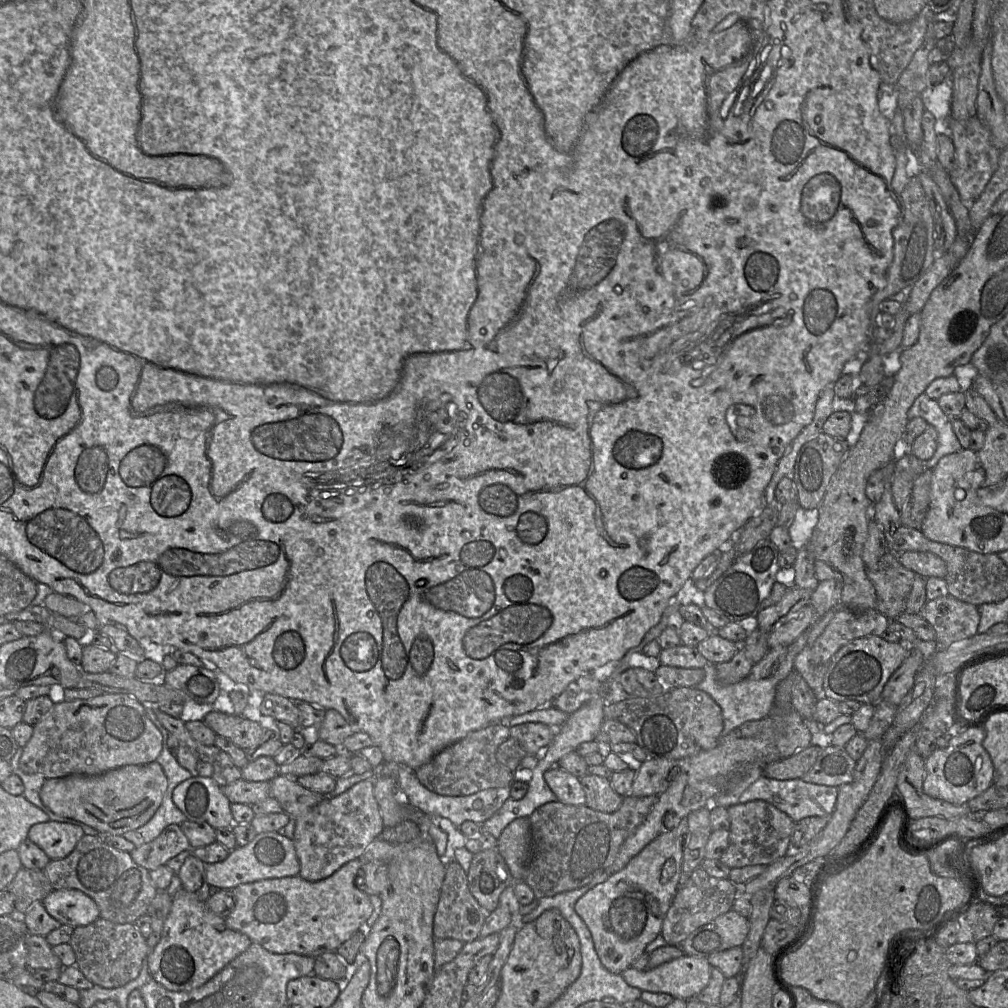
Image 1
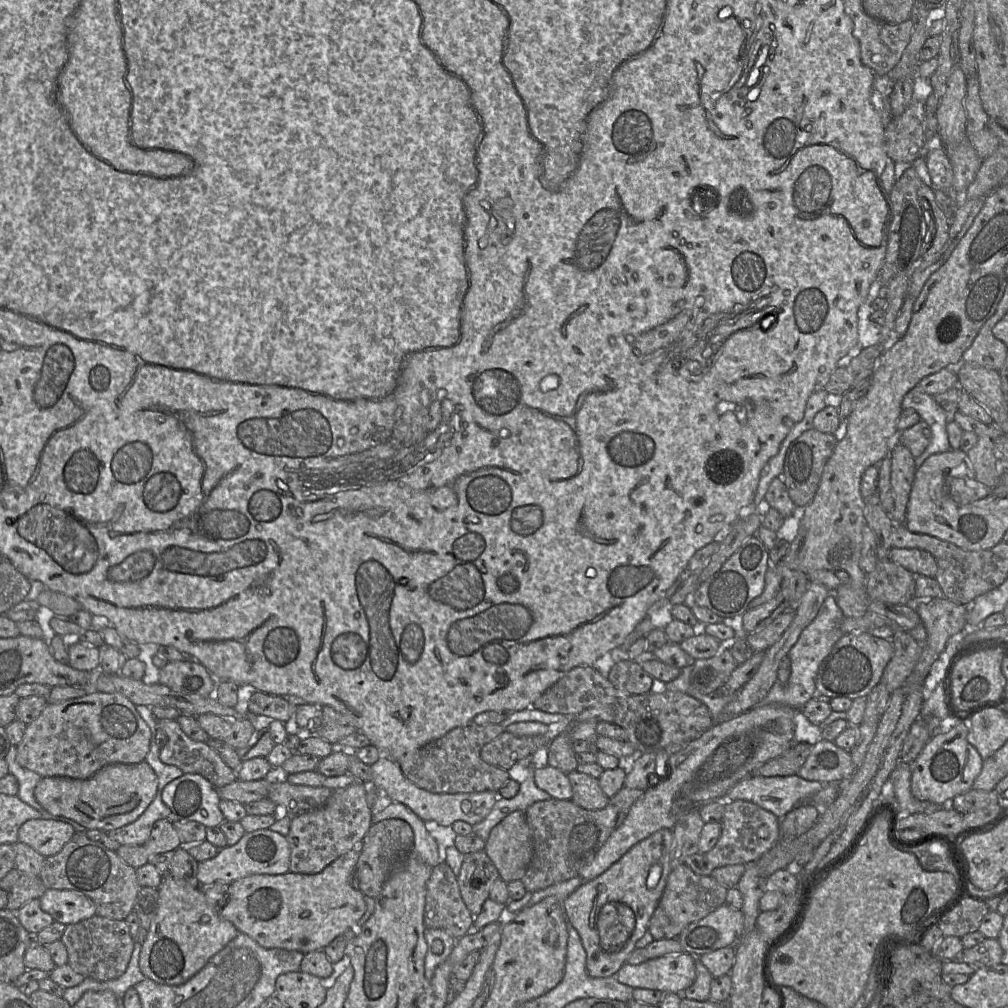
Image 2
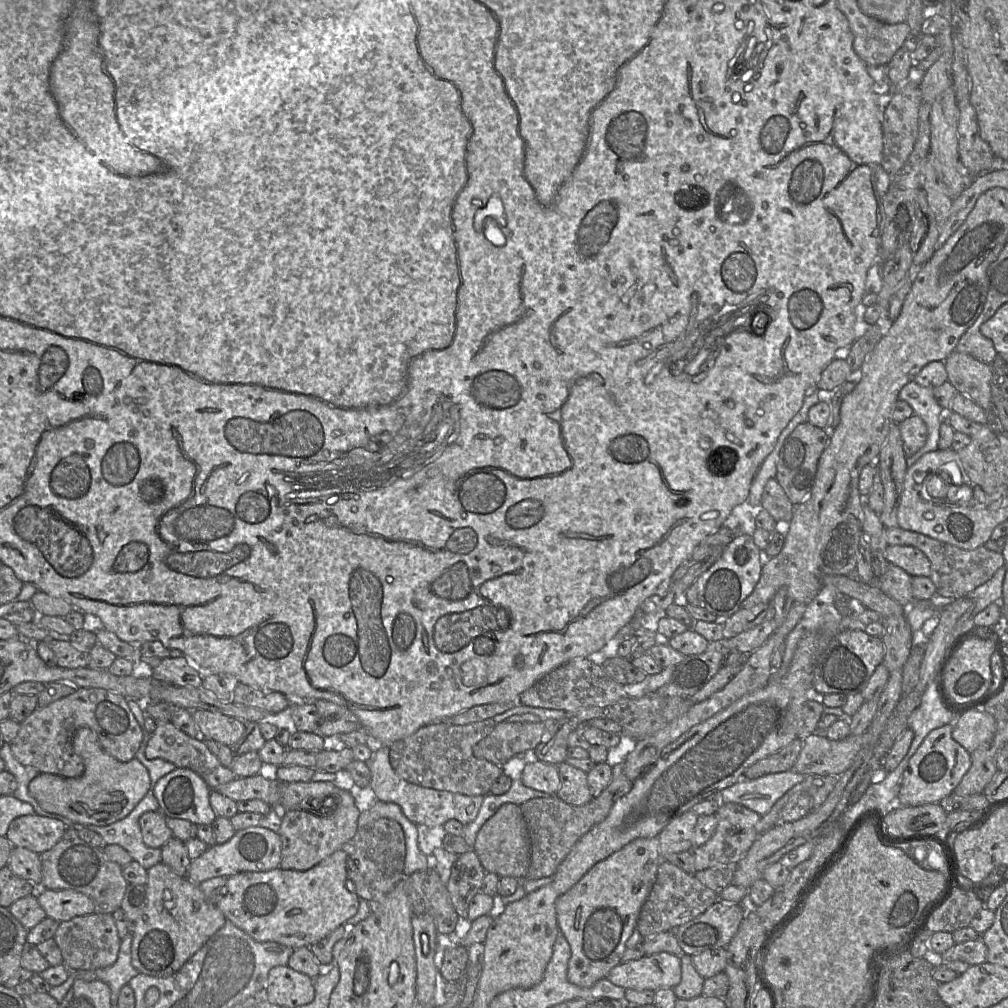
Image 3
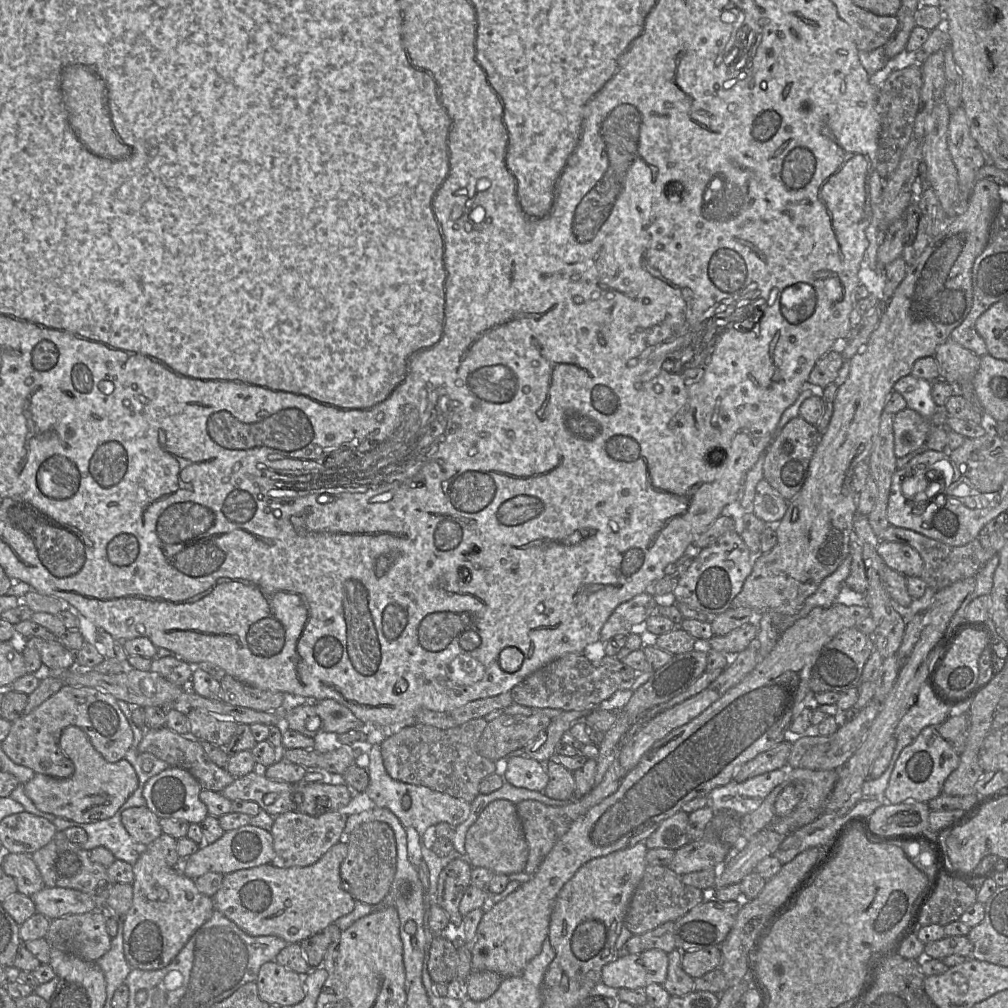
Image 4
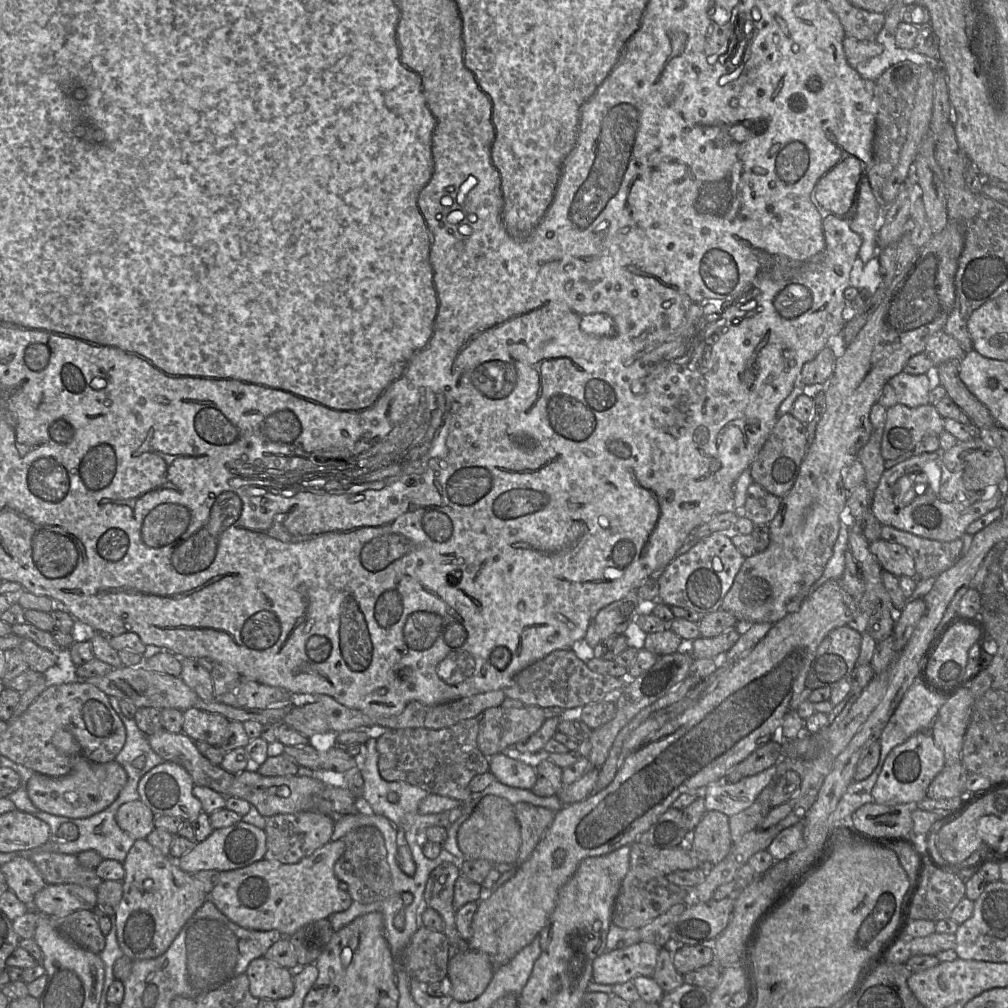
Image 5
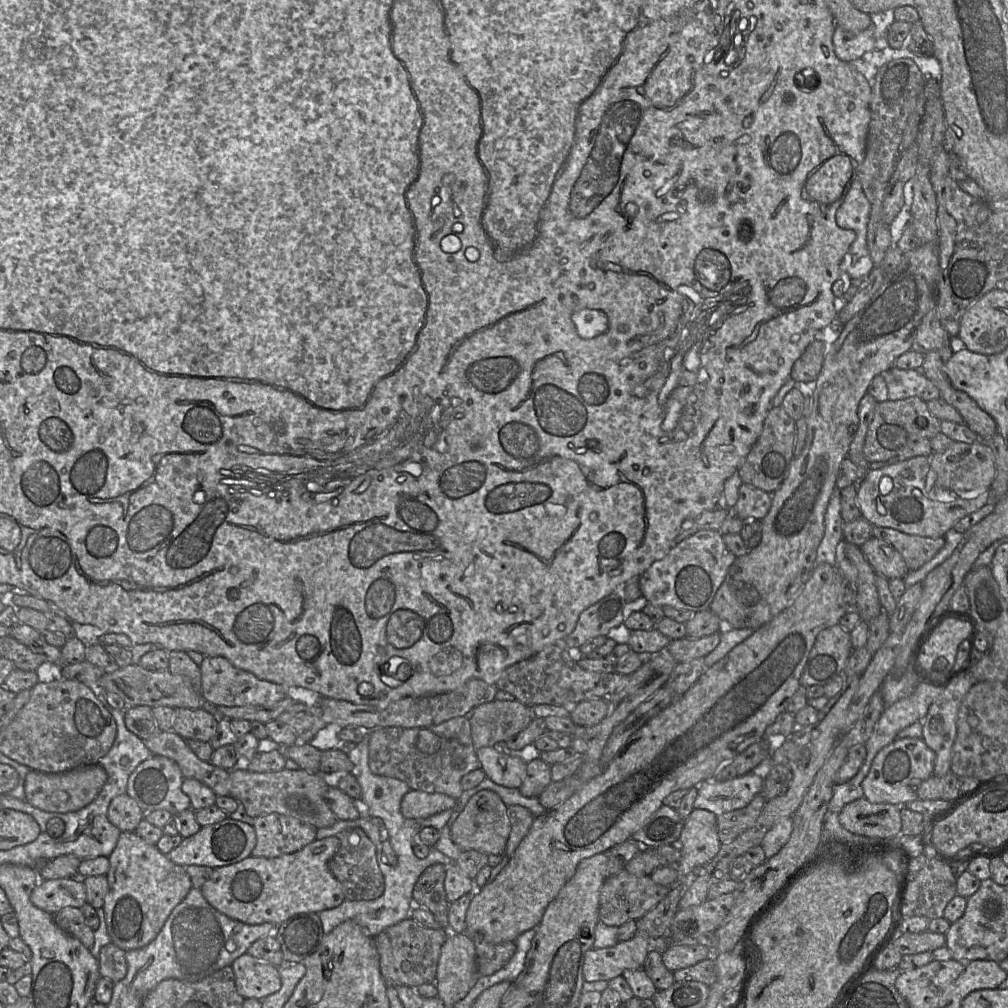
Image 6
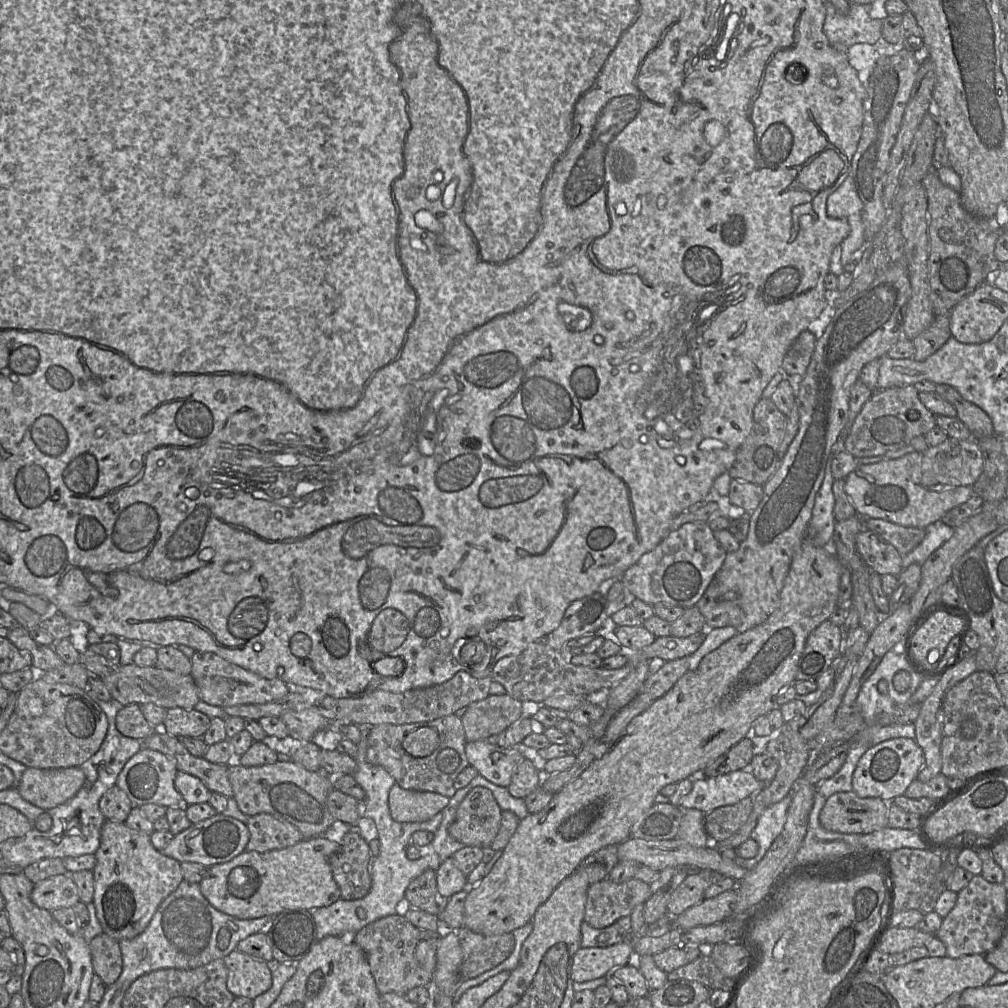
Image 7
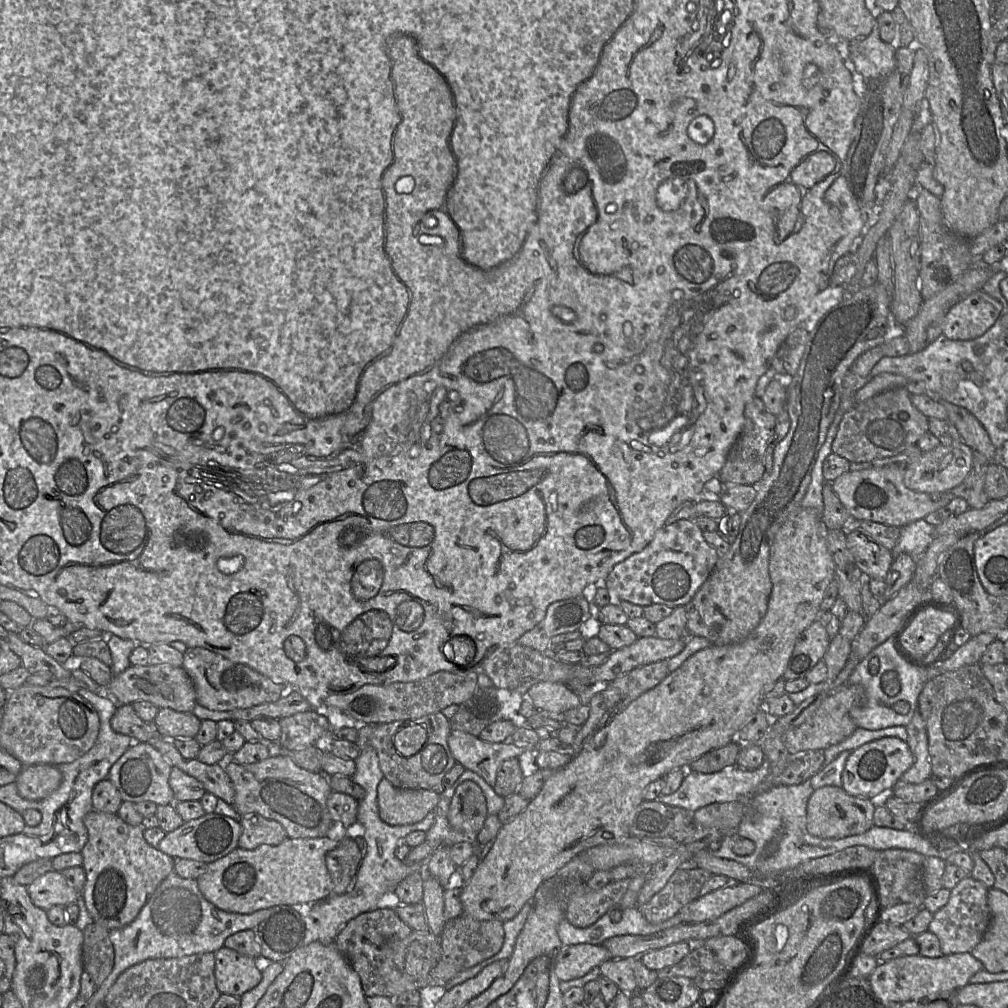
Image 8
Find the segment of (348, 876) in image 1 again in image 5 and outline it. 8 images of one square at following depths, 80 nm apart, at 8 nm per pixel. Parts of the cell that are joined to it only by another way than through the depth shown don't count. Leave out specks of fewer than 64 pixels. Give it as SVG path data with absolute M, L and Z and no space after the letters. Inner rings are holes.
M340 839L328 842L294 864L263 859L243 868L221 871L208 899L241 927L277 930L283 937L288 937L306 924L328 919L334 913L347 910L353 903L334 873L334 864L344 850L345 843Z

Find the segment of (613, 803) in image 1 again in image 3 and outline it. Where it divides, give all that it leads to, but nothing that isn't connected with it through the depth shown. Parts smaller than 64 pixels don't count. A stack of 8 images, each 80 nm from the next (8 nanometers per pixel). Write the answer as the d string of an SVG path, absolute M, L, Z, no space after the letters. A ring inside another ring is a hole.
M566 762L557 765L557 769L561 782L556 794L558 798L571 805L584 805L594 798L586 772L576 769Z

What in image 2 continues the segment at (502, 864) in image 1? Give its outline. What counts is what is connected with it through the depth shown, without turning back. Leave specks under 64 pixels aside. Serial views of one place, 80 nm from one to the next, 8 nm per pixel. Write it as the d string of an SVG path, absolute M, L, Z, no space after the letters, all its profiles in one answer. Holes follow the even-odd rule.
M483 850L464 855L457 881L464 903L470 913L476 917L489 898L492 883L500 878L500 875Z

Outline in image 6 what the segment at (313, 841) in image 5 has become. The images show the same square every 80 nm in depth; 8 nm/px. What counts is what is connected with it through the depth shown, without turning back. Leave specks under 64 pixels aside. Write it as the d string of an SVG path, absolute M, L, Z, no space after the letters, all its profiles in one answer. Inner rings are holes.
M277 813L254 819L256 845L252 856L275 858L297 852L315 841L317 829L300 820Z

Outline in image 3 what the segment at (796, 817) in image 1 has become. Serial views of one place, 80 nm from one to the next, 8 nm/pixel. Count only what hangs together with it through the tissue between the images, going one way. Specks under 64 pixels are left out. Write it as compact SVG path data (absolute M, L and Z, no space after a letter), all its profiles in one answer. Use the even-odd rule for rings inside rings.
M793 770L767 774L755 779L741 779L722 790L717 799L721 804L741 804L762 816L804 779L805 775Z

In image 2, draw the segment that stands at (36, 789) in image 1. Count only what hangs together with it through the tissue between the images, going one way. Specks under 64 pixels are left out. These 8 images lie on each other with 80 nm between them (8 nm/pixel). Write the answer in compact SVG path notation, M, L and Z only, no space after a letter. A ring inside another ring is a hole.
M11 745L7 755L5 756L4 760L8 766L8 771L10 774L14 775L16 777L16 779L18 780L18 784L19 784L19 790L17 793L17 797L24 803L30 805L31 807L33 807L34 809L36 809L41 815L43 819L47 819L47 820L56 820L56 821L62 821L65 822L64 820L59 820L59 818L54 818L49 816L50 813L47 812L35 799L34 797L34 789L37 785L37 783L41 780L41 776L33 771L27 770L25 768L23 768L22 766L20 766L16 760L16 754L17 754L17 748L15 745Z

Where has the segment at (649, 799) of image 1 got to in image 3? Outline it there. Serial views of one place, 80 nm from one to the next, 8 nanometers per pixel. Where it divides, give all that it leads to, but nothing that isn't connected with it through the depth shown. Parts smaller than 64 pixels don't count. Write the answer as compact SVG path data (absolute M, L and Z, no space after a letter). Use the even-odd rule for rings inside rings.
M617 764L612 767L610 784L587 804L571 805L556 795L551 795L550 798L533 798L521 804L520 809L531 844L531 860L525 879L535 880L553 876L576 842L608 816L615 802L630 792L632 785L633 782L624 773L623 764Z

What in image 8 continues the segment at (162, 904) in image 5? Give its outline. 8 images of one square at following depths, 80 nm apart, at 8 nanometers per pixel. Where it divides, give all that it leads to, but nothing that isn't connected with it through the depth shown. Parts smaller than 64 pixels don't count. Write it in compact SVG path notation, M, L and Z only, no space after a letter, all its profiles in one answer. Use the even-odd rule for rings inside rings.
M92 810L84 817L84 825L88 840L80 853L83 857L86 883L80 896L95 922L108 930L124 927L134 921L159 884L168 875L175 873L174 858L149 845L144 839L144 829L141 826L131 826L117 814Z

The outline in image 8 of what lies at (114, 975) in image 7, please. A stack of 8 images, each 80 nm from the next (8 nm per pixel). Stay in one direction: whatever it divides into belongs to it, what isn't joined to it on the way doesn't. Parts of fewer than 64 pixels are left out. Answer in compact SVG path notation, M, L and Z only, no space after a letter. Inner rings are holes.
M95 921L82 932L83 968L98 988L113 970L115 962L114 946L109 936L109 930Z

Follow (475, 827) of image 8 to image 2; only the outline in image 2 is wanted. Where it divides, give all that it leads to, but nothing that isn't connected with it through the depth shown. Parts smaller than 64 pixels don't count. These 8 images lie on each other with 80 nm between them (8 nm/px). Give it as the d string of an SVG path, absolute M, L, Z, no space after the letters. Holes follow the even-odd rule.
M514 811L498 823L483 850L506 883L521 880L532 858L532 837L525 815Z

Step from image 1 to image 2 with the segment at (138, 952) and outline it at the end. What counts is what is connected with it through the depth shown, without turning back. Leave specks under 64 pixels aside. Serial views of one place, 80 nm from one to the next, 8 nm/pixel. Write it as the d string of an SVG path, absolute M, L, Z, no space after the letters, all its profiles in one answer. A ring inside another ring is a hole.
M97 914L78 923L66 925L60 941L67 949L67 964L85 978L97 981L107 981L122 976L135 948L135 941L125 920L105 918Z

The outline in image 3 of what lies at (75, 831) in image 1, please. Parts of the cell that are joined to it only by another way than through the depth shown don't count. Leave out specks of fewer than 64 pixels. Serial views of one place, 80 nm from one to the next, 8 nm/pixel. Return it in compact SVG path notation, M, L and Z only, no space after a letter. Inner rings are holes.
M37 814L15 818L9 825L6 838L13 847L22 847L37 854L50 850L63 837L67 826Z

